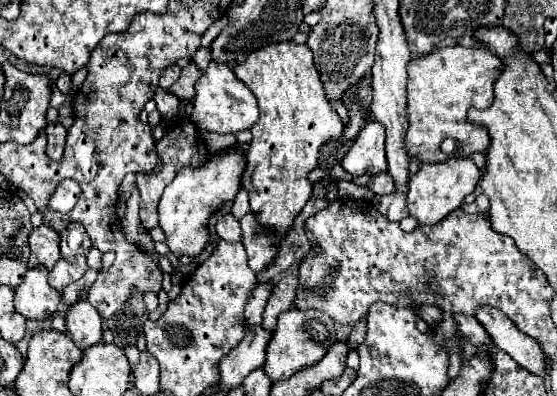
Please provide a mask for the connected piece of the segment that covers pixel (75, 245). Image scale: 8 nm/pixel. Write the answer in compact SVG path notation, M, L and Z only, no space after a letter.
M69 224L65 232L61 232L61 256L71 258L75 254L87 256L91 250L91 240L85 236L85 228L81 224Z

